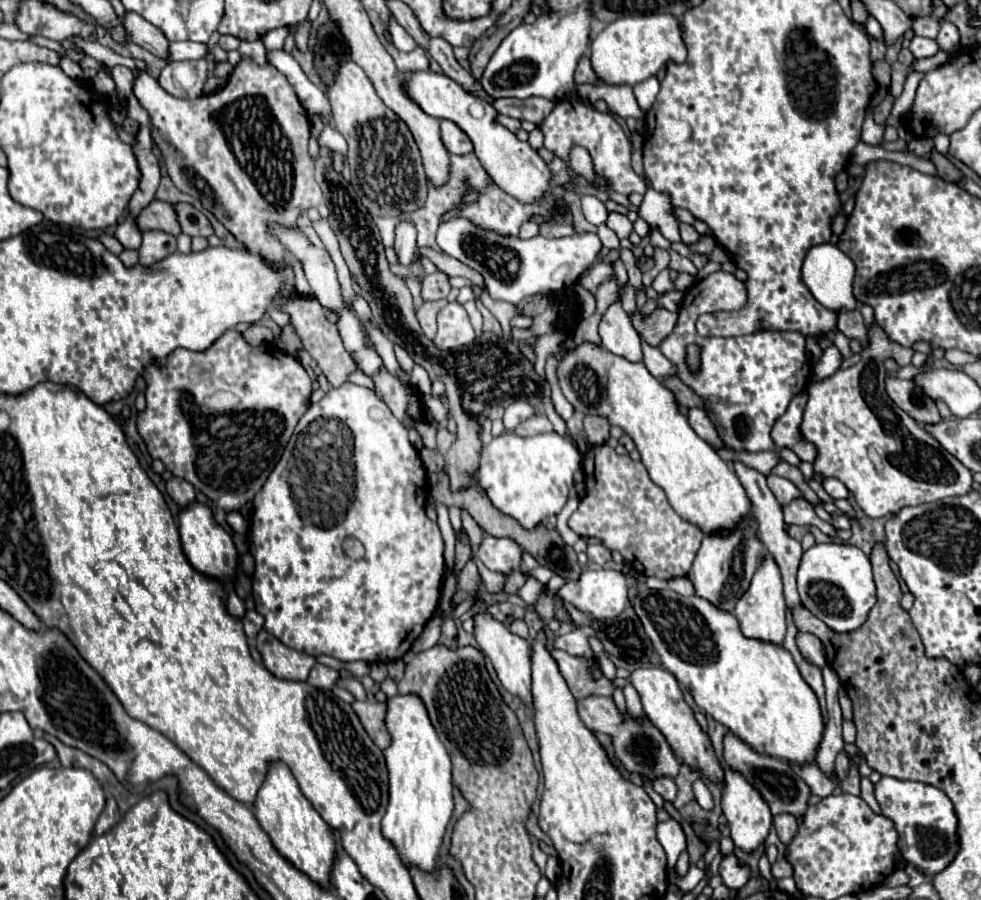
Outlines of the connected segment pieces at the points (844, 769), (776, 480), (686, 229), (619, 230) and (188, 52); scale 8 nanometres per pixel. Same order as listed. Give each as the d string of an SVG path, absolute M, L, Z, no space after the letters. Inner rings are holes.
M841 750L841 752L837 754L835 770L837 770L837 778L839 778L839 780L845 780L845 778L847 778L847 772L849 772L849 756L847 756L845 750Z
M767 476L767 484L771 488L771 492L777 496L779 502L791 502L795 498L803 498L801 490L787 478L781 476Z
M679 224L679 232L681 232L681 240L683 240L685 244L695 244L695 242L699 240L699 234L697 234L695 228L689 226L689 224Z
M611 212L611 214L609 214L609 218L607 218L607 226L609 226L611 230L615 230L615 234L617 234L617 236L619 236L619 240L621 240L621 246L631 248L631 244L629 244L629 240L627 240L627 236L629 236L629 232L633 230L633 224L629 222L629 218L627 218L627 216L621 216L621 214Z
M169 42L169 60L199 60L205 58L207 46L197 42Z

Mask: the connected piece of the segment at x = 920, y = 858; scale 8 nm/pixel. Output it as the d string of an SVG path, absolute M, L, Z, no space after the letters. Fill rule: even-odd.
M883 776L879 784L875 784L875 798L881 806L881 812L895 824L895 830L899 834L897 846L901 856L909 864L913 864L921 874L933 878L937 872L943 872L955 860L959 852L957 814L953 802L945 792L931 784L905 782Z

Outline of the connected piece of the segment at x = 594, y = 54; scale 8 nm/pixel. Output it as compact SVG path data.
M649 14L649 16L623 16L611 22L591 42L591 64L597 76L605 84L637 84L655 76L669 62L683 64L687 60L687 48L681 32L681 20L673 14Z

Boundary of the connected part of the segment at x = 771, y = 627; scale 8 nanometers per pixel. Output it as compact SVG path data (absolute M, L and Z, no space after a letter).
M765 556L765 560L759 564L751 580L749 590L745 592L745 596L741 596L741 600L735 606L735 618L739 620L739 628L745 638L757 638L761 642L783 646L787 632L785 614L787 614L787 606L783 600L783 584L781 584L779 568L771 556Z

